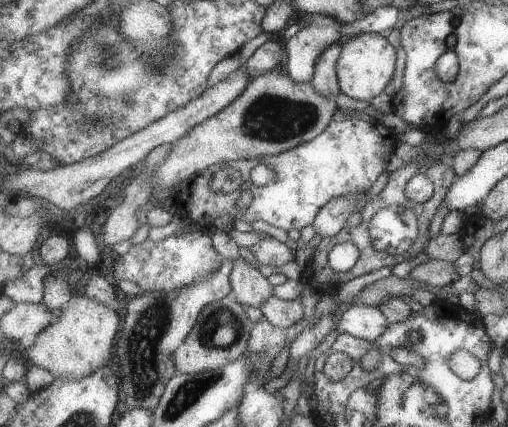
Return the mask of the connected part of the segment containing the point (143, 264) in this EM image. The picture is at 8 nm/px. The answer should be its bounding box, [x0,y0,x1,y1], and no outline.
[113,232,223,294]

